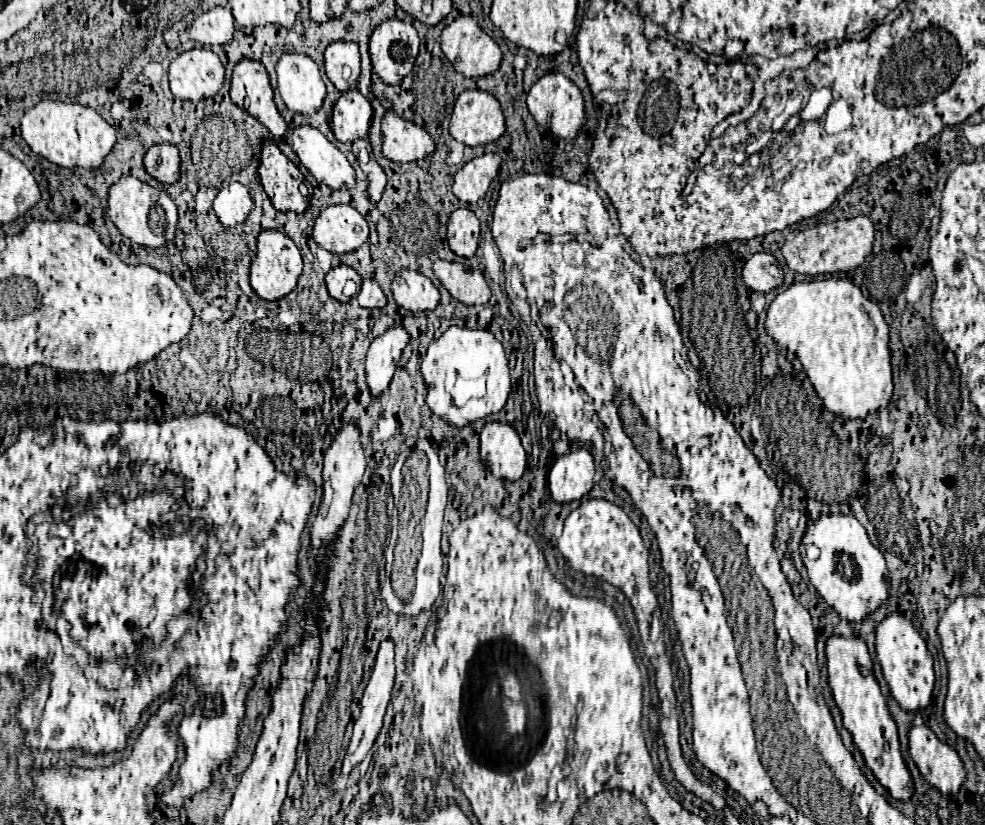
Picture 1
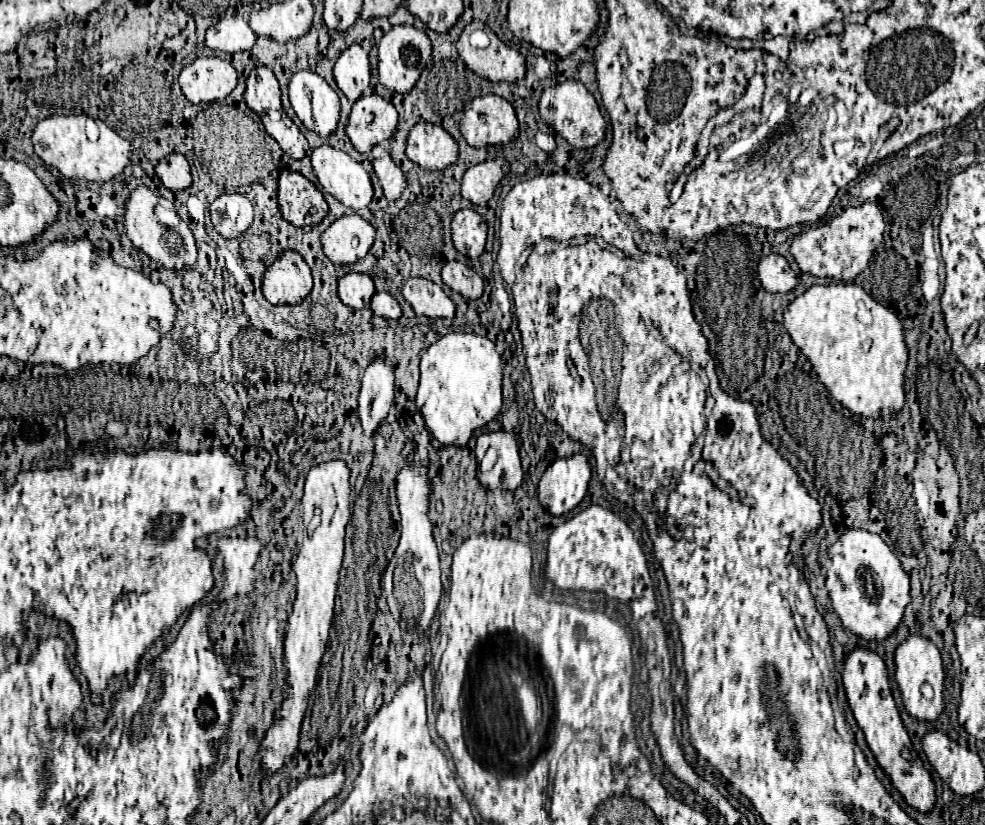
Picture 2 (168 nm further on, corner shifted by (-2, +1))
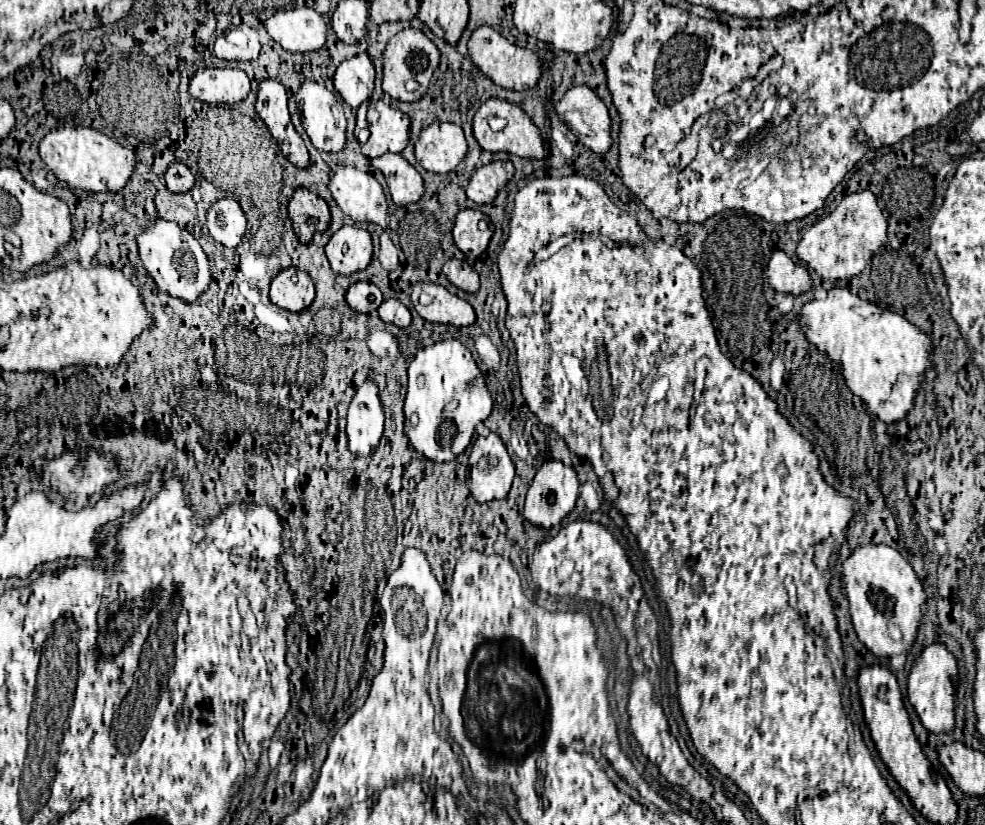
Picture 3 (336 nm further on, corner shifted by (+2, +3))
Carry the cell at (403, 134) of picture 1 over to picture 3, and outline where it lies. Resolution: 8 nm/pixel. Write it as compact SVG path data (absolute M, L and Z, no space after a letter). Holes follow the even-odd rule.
M432 123L422 129L416 141L416 159L426 171L448 173L466 155L468 143L460 125Z

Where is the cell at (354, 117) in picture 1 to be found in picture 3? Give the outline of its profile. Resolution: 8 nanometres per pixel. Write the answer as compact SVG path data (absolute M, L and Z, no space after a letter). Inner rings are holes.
M370 99L358 109L356 137L362 131L368 131L368 139L362 141L362 153L366 157L374 159L384 153L402 153L410 137L410 119L382 99Z

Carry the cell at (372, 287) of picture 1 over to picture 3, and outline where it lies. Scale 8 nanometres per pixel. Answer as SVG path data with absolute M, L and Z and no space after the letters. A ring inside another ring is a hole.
M388 299L384 301L380 307L378 307L378 313L380 313L380 319L384 323L392 323L396 327L408 327L412 323L412 315L410 311L398 301L398 299Z

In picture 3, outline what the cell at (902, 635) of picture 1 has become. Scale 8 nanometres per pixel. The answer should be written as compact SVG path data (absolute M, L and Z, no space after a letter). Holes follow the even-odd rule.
M940 643L928 645L910 671L910 677L908 677L910 703L914 705L922 725L934 735L952 733L952 729L954 729L954 719L956 719L956 711L954 711L956 709L956 687L954 687L954 681L956 681L956 677L958 677L956 657L946 649L946 645L940 645Z

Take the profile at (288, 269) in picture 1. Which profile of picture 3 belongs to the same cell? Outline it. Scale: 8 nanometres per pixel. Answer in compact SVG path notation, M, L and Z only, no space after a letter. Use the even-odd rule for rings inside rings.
M294 267L280 271L272 279L270 301L292 313L304 311L314 301L314 283L310 275Z

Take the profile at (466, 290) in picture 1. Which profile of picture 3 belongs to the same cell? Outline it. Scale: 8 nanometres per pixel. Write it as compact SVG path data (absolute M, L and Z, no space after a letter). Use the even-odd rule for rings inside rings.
M450 259L444 263L444 275L448 277L448 281L452 285L456 285L462 291L474 293L480 289L480 281L478 281L478 273L466 263L466 261L458 261L458 259Z

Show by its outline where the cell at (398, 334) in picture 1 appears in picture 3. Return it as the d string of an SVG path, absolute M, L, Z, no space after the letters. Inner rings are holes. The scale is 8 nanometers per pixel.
M366 381L354 395L348 407L348 451L356 457L368 457L382 439L384 411L378 399L378 387Z

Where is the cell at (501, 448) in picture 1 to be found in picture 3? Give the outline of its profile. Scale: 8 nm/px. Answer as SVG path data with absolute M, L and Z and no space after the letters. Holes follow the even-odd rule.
M496 433L478 437L468 465L468 489L478 503L504 499L514 479L514 463Z

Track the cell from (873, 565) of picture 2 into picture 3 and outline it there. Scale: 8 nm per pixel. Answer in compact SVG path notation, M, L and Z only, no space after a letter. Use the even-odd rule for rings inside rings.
M864 545L858 547L842 565L844 575L844 591L850 601L850 615L856 629L858 639L876 655L876 657L892 657L898 653L908 653L916 643L918 629L922 625L922 607L926 603L926 593L916 577L910 563L892 547L888 545Z

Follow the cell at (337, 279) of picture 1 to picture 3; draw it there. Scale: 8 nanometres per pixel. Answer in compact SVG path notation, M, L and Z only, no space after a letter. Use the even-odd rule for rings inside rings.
M354 283L346 293L348 305L358 313L372 313L382 303L382 293L374 283Z

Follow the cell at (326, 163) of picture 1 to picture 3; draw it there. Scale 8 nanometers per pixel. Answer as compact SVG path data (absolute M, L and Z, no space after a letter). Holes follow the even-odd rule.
M336 167L330 173L330 191L334 201L358 223L386 225L388 203L380 183L356 167Z

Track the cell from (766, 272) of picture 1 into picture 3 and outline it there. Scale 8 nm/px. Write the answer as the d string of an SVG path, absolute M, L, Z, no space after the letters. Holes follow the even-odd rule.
M774 251L768 269L766 269L768 283L778 293L802 295L812 289L812 279L806 267L796 265L784 251Z

